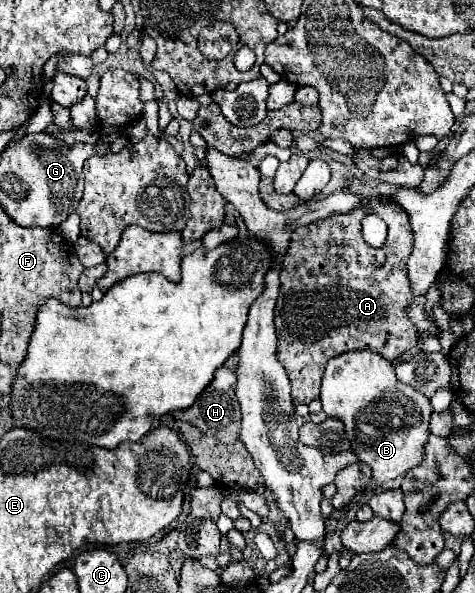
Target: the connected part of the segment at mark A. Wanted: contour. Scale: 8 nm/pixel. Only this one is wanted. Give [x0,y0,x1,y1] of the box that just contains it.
[276,178,418,406]

